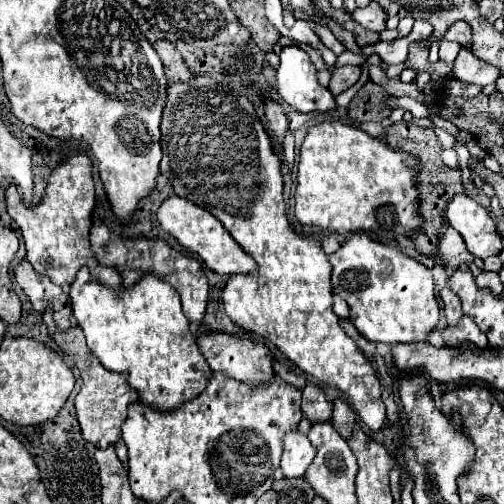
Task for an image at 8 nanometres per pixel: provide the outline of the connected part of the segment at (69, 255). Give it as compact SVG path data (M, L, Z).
M77 153L51 171L45 195L37 205L27 205L21 199L21 195L17 195L15 185L9 185L5 195L7 195L7 211L23 233L27 245L27 261L33 265L35 271L47 275L53 283L63 285L75 281L75 275L81 267L89 267L91 275L97 277L97 281L103 281L109 287L121 285L121 275L117 273L117 269L101 265L89 243L95 189L93 189L91 159L87 153Z

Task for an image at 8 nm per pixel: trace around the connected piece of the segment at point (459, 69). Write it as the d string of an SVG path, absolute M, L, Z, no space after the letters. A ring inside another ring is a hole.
M461 47L457 59L455 59L455 69L453 69L453 77L461 83L475 83L475 85L491 85L499 79L499 69L495 69L493 65L477 59L469 49Z

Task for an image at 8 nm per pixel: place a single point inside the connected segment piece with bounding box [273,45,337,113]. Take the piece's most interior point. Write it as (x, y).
(297, 84)

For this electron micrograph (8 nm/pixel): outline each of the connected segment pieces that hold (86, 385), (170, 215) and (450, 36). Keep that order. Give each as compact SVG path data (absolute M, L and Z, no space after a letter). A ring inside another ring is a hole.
M75 325L67 331L57 331L57 333L55 333L57 345L63 351L67 351L67 355L71 355L71 359L75 359L75 365L79 365L79 369L81 369L83 385L75 399L75 407L77 407L77 417L79 417L83 439L87 439L95 445L101 445L101 447L109 445L109 443L115 445L117 439L121 439L121 425L127 419L127 405L137 399L135 389L131 389L131 385L127 385L127 373L111 373L111 371L103 369L99 365L99 359L87 349L83 331L79 329L79 325ZM57 333L61 333L61 337L57 337Z
M177 195L167 197L161 207L157 209L157 219L161 223L161 227L165 231L169 231L185 251L197 255L207 269L219 273L219 275L247 275L247 273L255 273L255 261L249 253L245 253L237 241L233 241L233 237L223 229L223 223L213 217L211 213L207 213L203 207L197 207L195 203L181 199Z
M464 21L456 22L446 31L443 40L467 45L472 40L471 28Z

